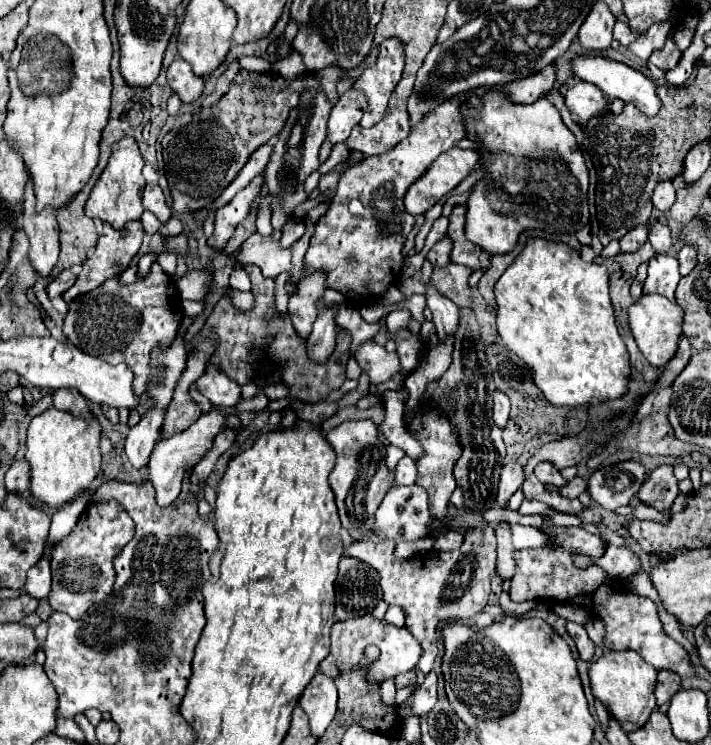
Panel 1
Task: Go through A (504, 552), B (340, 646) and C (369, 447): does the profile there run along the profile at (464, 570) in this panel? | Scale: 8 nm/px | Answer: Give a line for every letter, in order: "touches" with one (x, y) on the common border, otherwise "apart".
A: touches (496, 550)
B: touches (417, 640)
C: touches (362, 538)

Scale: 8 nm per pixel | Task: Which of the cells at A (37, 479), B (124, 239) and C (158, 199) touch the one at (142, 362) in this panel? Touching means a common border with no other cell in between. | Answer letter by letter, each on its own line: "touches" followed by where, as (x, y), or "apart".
A: apart
B: touches (94, 288)
C: apart

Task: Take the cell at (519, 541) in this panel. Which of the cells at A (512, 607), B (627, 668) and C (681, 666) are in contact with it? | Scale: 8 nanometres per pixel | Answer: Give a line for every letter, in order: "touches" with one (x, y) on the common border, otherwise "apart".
A: apart
B: apart
C: touches (537, 547)

